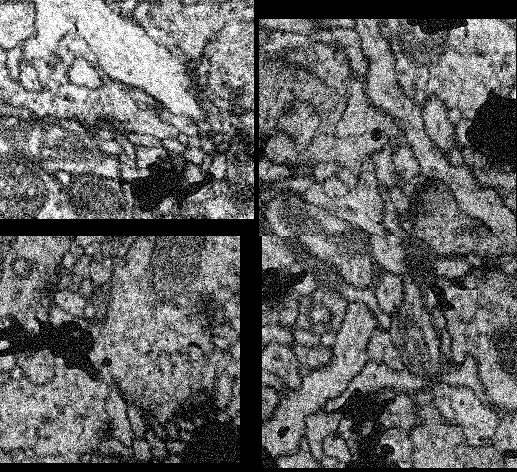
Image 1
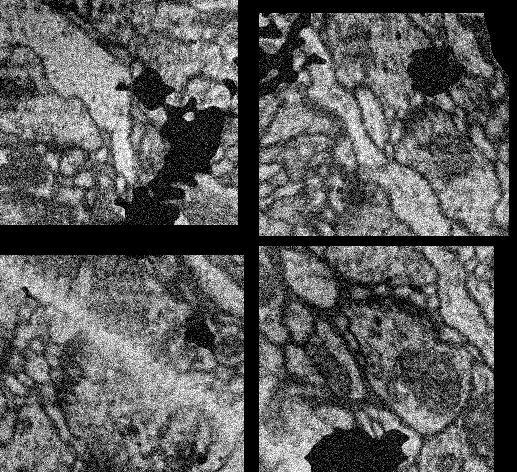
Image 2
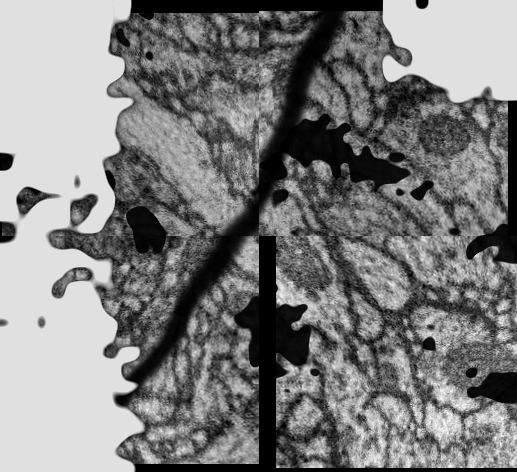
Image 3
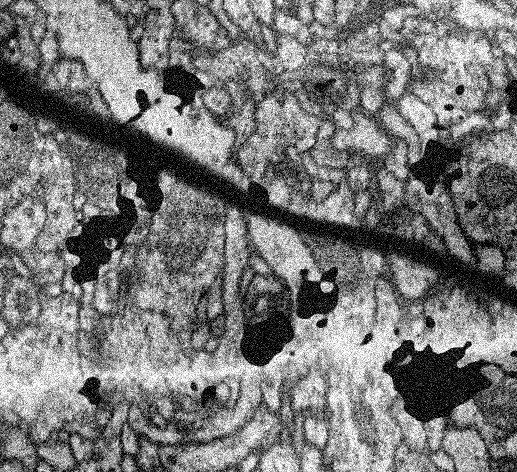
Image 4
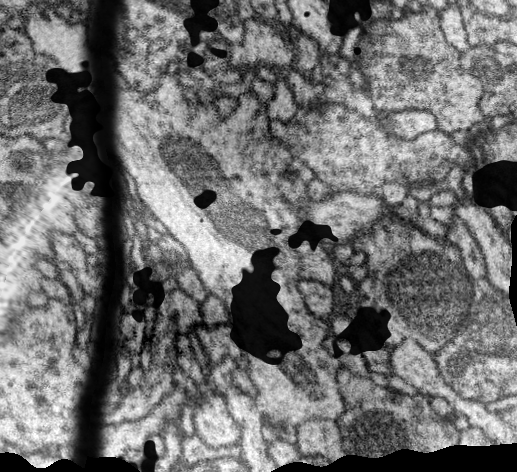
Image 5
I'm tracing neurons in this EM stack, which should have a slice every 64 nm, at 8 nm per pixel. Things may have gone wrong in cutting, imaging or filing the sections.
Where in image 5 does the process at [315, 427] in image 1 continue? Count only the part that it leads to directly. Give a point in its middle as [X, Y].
[223, 341]

